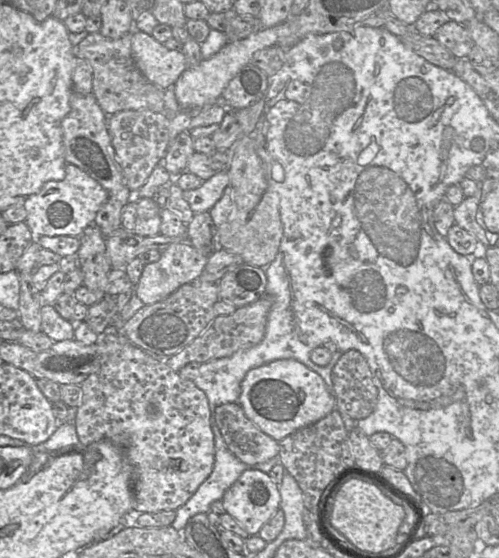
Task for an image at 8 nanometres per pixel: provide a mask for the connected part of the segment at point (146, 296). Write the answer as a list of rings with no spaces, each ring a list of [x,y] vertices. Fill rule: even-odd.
[[[190,243],[172,244],[161,252],[161,257],[157,262],[145,265],[140,280],[135,286],[134,294],[144,305],[157,303],[182,285],[200,277],[204,272],[207,261],[208,257],[200,253]]]

